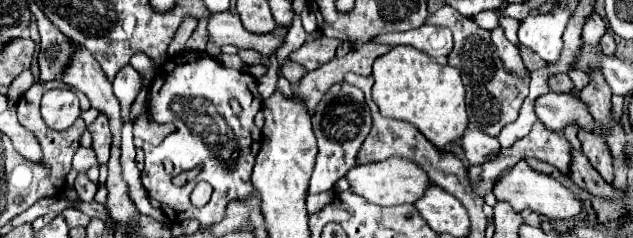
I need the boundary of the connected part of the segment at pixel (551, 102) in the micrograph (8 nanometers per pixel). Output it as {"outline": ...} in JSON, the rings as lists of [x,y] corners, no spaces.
{"outline":[[[556,92],[542,94],[534,102],[534,112],[548,130],[562,130],[566,124],[576,122],[580,128],[598,134],[608,131],[592,118],[582,100],[572,98],[570,94],[556,94]]]}

